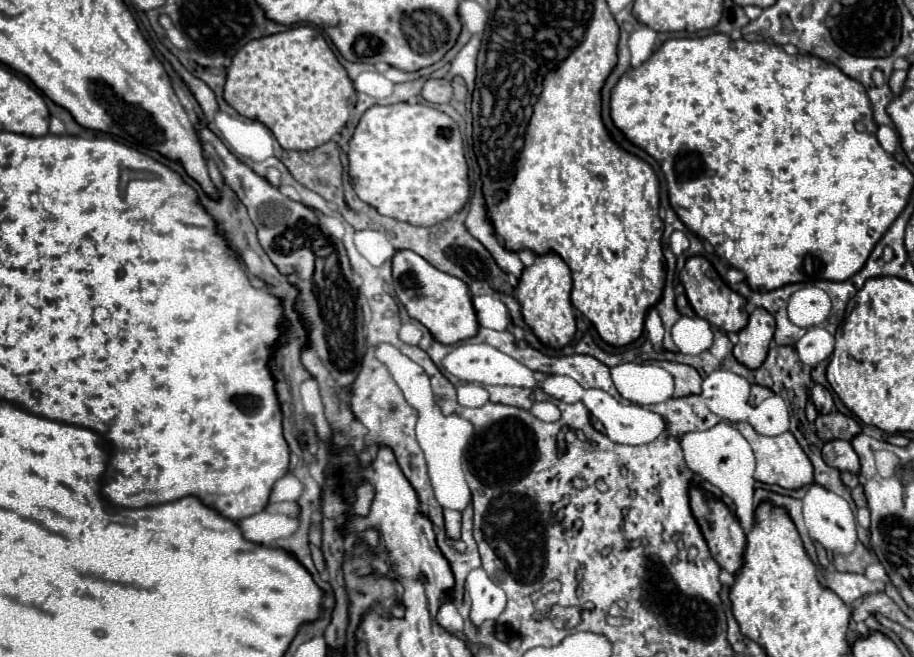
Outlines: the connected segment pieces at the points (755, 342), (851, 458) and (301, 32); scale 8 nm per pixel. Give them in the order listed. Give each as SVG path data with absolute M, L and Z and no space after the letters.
M756 309L750 315L748 325L738 333L738 343L734 345L734 357L750 369L760 367L768 355L768 345L774 337L774 329L776 321L772 319L772 315L764 309Z
M836 439L832 443L826 443L822 447L822 457L830 467L834 467L838 471L848 471L848 473L860 475L860 459L848 441Z
M300 25L246 43L226 73L224 101L240 115L264 123L284 149L308 151L330 141L348 121L356 91L316 27Z

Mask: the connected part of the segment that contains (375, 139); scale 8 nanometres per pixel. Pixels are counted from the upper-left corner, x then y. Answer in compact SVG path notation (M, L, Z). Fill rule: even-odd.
M424 103L370 107L348 149L348 175L356 195L380 215L410 225L436 225L458 213L468 201L468 165L458 125Z

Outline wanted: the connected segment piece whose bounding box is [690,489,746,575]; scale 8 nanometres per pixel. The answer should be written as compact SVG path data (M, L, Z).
M692 489L690 507L692 507L692 513L696 515L696 521L700 523L700 529L704 533L704 539L710 547L710 553L712 553L714 561L722 569L726 569L730 575L736 575L744 565L744 551L746 551L746 535L740 527L738 517L720 499L712 497L710 493L706 493L702 489Z

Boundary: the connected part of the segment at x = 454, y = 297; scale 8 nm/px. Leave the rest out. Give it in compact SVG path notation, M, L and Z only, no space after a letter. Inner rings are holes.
M396 251L392 259L392 275L394 275L394 291L400 303L406 307L412 319L420 321L430 331L434 341L442 345L454 345L478 333L480 329L478 317L468 293L468 285L462 279L438 271L414 251Z

